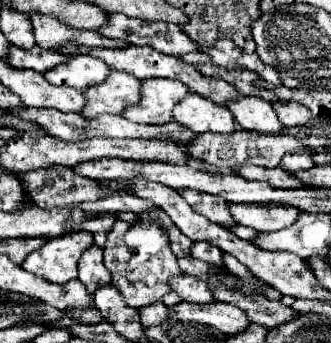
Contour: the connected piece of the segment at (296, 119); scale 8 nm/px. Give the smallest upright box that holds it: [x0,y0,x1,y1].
[272,101,310,127]

